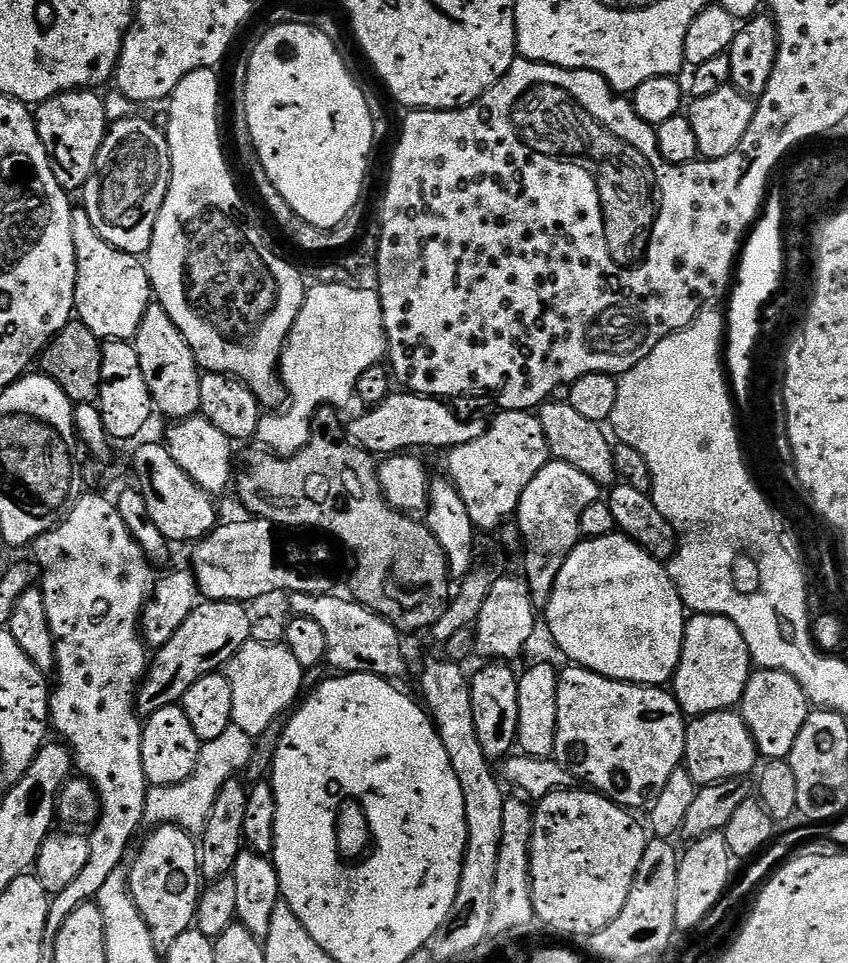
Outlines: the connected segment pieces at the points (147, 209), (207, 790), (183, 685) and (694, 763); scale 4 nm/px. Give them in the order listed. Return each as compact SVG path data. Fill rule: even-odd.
M136 119L117 120L109 127L102 142L102 150L98 150L92 176L84 183L82 206L86 214L90 214L90 222L94 222L94 230L98 230L98 234L102 234L102 238L110 242L110 246L126 254L143 257L154 238L154 226L158 222L162 202L166 202L172 177L172 163L167 135L161 129L159 132L150 121Z
M236 722L226 726L226 730L218 734L218 738L201 743L196 769L190 778L186 778L186 782L161 788L149 787L144 807L145 821L152 826L175 824L177 828L183 828L184 831L193 834L203 832L210 814L210 806L214 806L214 798L218 798L218 790L222 790L222 786L226 786L228 780L243 773L250 762L254 736L249 732L239 728L239 723Z
M204 600L178 626L178 630L162 647L155 649L151 657L148 671L144 673L144 679L140 681L140 691L136 693L136 710L141 717L153 716L158 710L162 710L171 704L180 704L183 701L186 690L198 682L198 678L209 676L212 672L220 672L224 667L231 665L234 654L242 650L242 646L249 643L252 638L253 613L248 613L249 609L242 604L234 602L222 602L221 600Z
M739 711L711 712L705 716L697 716L686 727L683 767L687 768L690 778L694 778L694 782L698 786L720 784L724 780L738 778L739 776L747 777L748 771L752 767L754 767L753 769L757 767L756 760L758 761L756 743Z

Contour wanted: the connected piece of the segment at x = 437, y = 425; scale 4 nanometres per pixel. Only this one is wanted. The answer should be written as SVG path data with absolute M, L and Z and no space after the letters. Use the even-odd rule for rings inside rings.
M400 390L388 396L378 406L361 411L361 416L352 425L347 425L346 436L351 443L373 454L400 454L405 450L420 450L416 448L461 448L466 442L474 442L474 438L482 438L489 421L480 416L459 416L448 404L451 403L434 396L418 396L407 390Z

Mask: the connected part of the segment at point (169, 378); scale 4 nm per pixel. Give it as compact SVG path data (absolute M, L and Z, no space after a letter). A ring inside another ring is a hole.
M161 304L148 305L134 337L138 362L142 365L142 374L146 377L146 386L152 395L155 411L169 416L169 421L187 420L200 411L200 377L202 369L196 364L194 354L182 338L178 326L170 322L170 314Z

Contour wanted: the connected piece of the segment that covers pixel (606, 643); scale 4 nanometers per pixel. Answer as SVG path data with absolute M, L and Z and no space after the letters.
M613 534L594 538L593 540L581 539L573 552L566 558L566 566L558 573L558 582L554 582L554 590L548 599L546 609L548 615L548 632L552 640L569 656L573 665L589 668L591 672L602 674L611 680L624 680L627 684L642 684L645 686L664 686L676 675L676 667L682 658L684 645L684 625L686 623L686 609L678 590L674 586L672 576L661 561L655 560L642 546L634 543L630 537L623 534Z

